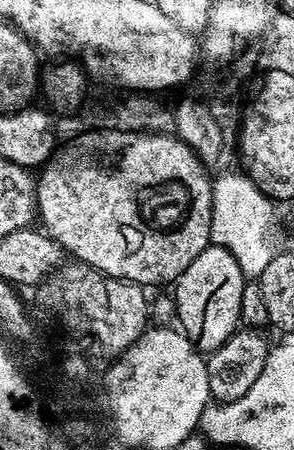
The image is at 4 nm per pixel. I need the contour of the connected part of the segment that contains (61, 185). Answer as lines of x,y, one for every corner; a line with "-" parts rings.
100,127
100,132
83,132
60,147
37,176
38,219
48,236
63,247
68,257
87,264
107,276
140,286
167,284
179,276
201,250
212,243
212,177
186,140
166,132
122,132

